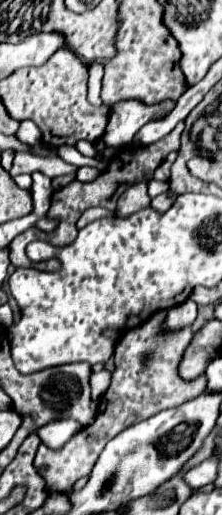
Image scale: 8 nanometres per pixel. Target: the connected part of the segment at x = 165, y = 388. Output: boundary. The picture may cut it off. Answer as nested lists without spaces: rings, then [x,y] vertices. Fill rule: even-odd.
[[[157,312],[147,322],[133,330],[127,330],[123,338],[119,338],[115,348],[115,370],[111,374],[111,384],[101,396],[95,420],[89,426],[81,428],[79,434],[75,434],[59,450],[51,450],[45,444],[39,446],[39,452],[35,456],[35,468],[45,478],[49,492],[71,490],[79,478],[91,474],[103,446],[115,434],[127,428],[127,416],[135,416],[135,422],[139,422],[165,410],[167,406],[179,406],[183,404],[183,400],[191,400],[205,390],[205,374],[191,382],[183,382],[177,374],[181,356],[194,336],[191,326],[179,330],[165,330],[165,316],[165,312]]]

